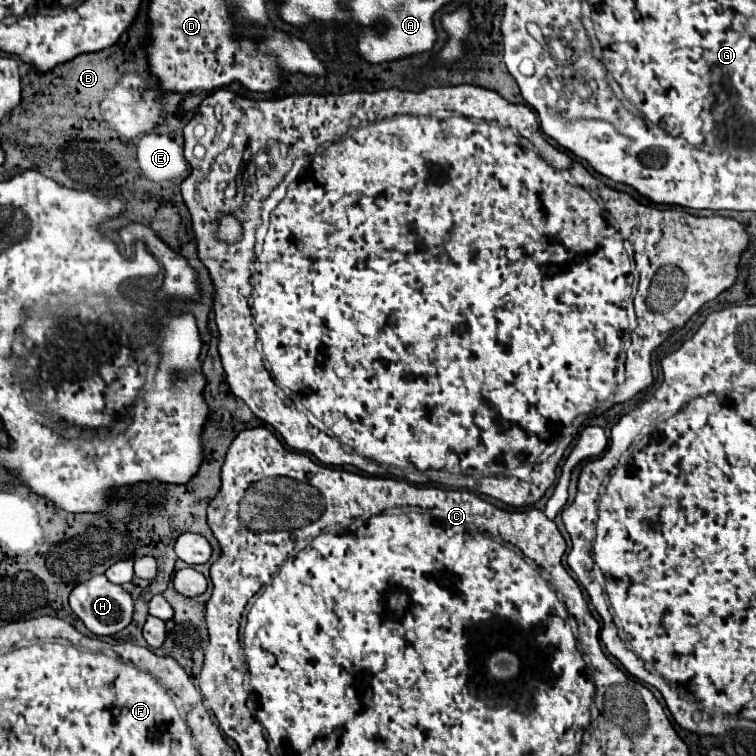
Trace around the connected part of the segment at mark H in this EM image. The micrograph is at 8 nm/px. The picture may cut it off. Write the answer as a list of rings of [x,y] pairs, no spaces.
[[[93,575],[89,581],[75,585],[69,595],[69,605],[73,613],[85,623],[85,627],[95,635],[115,635],[117,631],[125,629],[131,623],[133,615],[131,595],[123,587],[107,581],[105,575]]]

